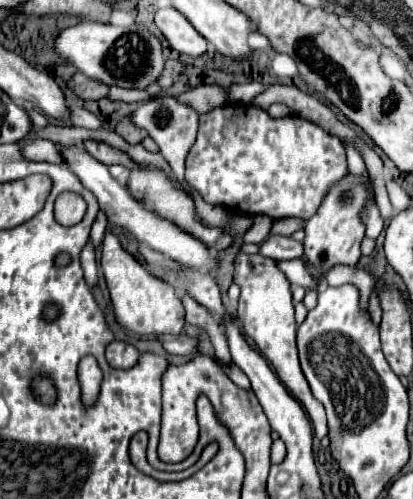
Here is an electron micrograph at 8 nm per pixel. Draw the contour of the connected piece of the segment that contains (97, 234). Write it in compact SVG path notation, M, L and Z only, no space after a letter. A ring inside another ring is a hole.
M99 212L97 218L95 218L95 222L93 222L93 228L91 228L91 240L93 240L95 246L99 246L99 242L103 240L105 224L107 224L107 216L103 212Z

